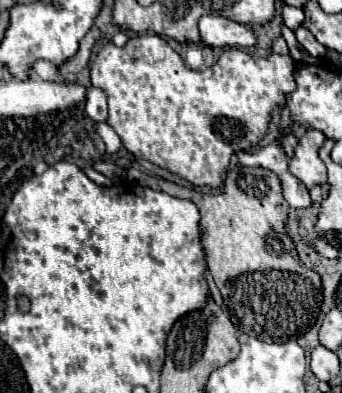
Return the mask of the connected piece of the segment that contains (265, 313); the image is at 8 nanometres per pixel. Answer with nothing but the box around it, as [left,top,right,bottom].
[158,165,322,343]

